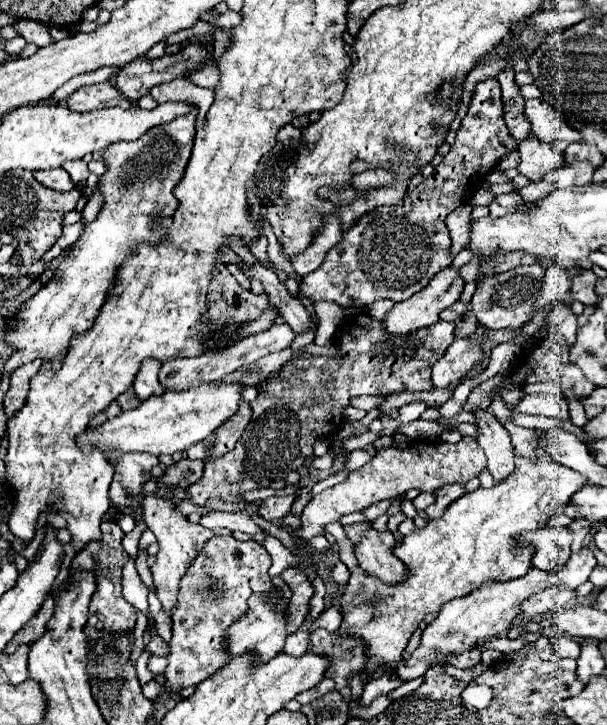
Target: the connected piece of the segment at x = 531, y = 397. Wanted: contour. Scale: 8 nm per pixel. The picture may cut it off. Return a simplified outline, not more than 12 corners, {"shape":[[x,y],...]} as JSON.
{"shape":[[523,394],[513,412],[569,420],[565,398]]}

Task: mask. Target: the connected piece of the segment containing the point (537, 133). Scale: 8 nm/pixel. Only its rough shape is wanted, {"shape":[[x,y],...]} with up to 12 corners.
{"shape":[[525,100],[531,134],[545,142],[581,142],[545,100]]}

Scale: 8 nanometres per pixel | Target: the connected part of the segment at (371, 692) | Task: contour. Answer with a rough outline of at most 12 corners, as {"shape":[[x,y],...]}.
{"shape":[[383,678],[367,682],[359,698],[359,706],[371,706],[377,696],[389,694],[403,682]]}

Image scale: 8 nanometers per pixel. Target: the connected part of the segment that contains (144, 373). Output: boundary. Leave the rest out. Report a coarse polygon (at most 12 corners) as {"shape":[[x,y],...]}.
{"shape":[[145,360],[133,382],[137,398],[163,394],[157,378],[161,364]]}

